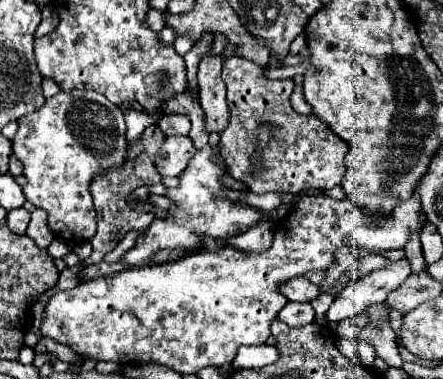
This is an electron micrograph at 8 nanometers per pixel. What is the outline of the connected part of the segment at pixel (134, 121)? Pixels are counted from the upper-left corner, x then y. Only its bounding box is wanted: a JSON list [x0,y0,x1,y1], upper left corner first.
[124,109,158,144]

